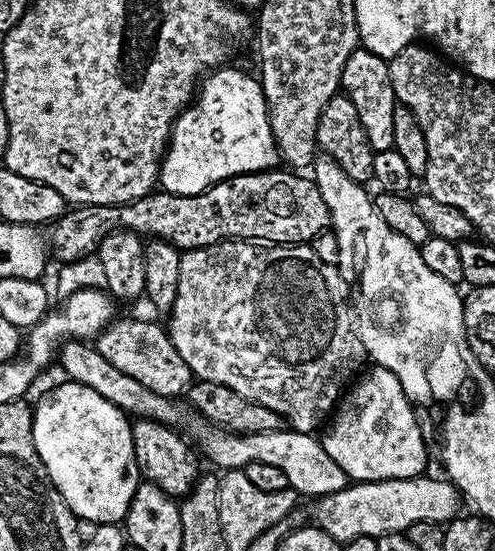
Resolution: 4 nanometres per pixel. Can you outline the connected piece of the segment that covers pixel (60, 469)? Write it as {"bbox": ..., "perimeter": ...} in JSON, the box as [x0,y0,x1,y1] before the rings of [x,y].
{"bbox":[32,381,140,525],"perimeter":[[[62,381],[59,387],[54,387],[42,400],[39,401],[38,407],[33,408],[34,424],[32,425],[32,437],[34,438],[34,448],[40,457],[40,461],[46,467],[46,476],[50,478],[50,484],[60,493],[60,497],[64,497],[64,501],[72,509],[72,513],[78,516],[79,520],[90,522],[90,525],[101,525],[103,523],[121,524],[125,520],[132,497],[136,493],[140,482],[140,472],[136,465],[136,457],[132,449],[132,423],[126,412],[121,411],[116,405],[112,405],[112,401],[104,401],[104,397],[100,397],[100,393],[96,393],[96,389],[88,389],[88,385],[80,385],[73,381]]]}

